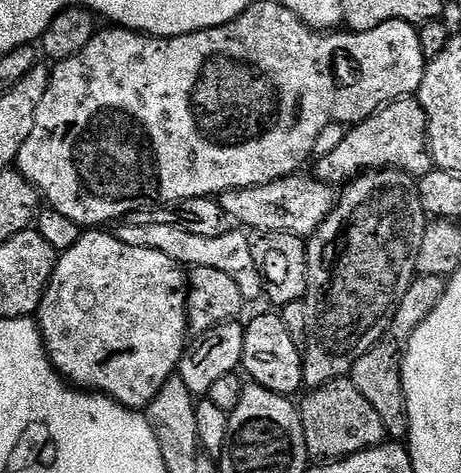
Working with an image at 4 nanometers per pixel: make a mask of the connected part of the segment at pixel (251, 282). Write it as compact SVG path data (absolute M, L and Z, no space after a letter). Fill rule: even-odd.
M120 223L115 226L114 232L118 239L122 239L122 243L130 243L130 247L150 247L154 251L162 251L162 255L170 255L170 259L174 259L179 265L215 267L216 270L223 271L225 275L230 275L230 279L234 279L234 283L238 283L245 302L252 303L264 297L264 280L254 263L252 242L247 232L233 231L217 235L215 239L206 239L202 235L190 235L190 231L182 231L182 227L166 227L159 223L146 227Z

